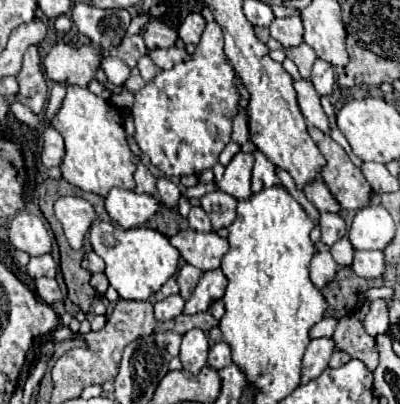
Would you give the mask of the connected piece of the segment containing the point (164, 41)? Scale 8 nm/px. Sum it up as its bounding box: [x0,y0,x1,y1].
[143,20,177,50]

